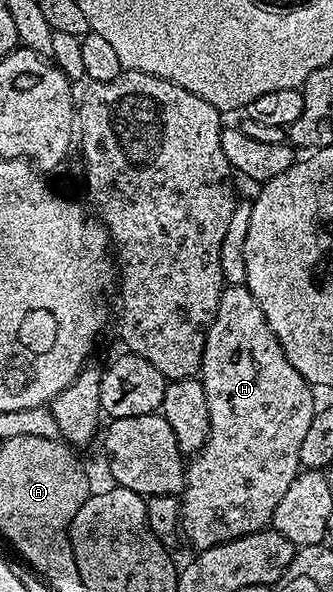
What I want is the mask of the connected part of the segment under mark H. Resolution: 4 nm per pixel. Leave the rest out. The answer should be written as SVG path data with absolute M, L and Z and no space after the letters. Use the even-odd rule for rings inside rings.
M227 285L224 288L221 295L221 303L217 307L215 322L209 327L207 338L205 339L201 380L205 387L205 399L207 400L209 415L211 416L211 433L208 435L205 444L199 448L198 453L190 458L189 464L186 466L186 485L183 486L181 492L181 504L179 507L179 528L182 536L184 538L188 537L195 544L194 548L196 550L208 549L214 545L220 545L226 541L244 537L250 533L260 533L261 530L270 526L273 519L273 511L277 511L277 503L281 503L281 498L285 496L285 491L289 491L289 483L293 483L293 479L301 472L299 464L301 443L305 439L305 431L309 431L309 423L313 419L317 408L315 397L311 394L314 393L312 386L308 385L306 379L300 375L297 367L293 367L293 363L289 363L289 359L285 359L285 351L281 347L277 335L273 335L273 331L261 311L257 299L253 299L250 291L242 285Z

